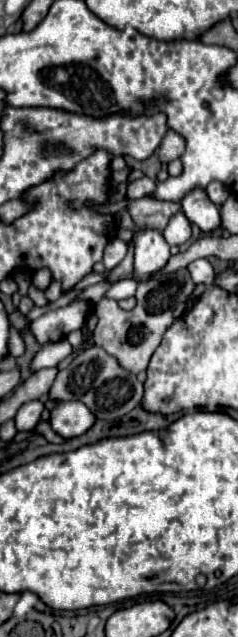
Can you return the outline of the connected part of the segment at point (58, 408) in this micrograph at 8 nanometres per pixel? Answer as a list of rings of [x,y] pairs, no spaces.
[[[55,402],[49,410],[49,424],[51,428],[63,438],[75,438],[85,434],[95,422],[91,410],[85,404],[75,402]]]

